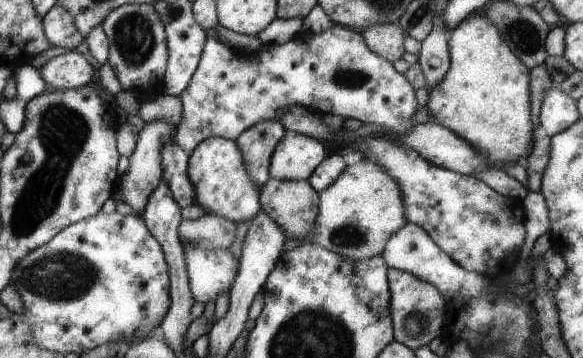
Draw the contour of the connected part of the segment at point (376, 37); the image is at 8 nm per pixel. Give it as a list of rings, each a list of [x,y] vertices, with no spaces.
[[[394,22],[375,24],[363,31],[363,40],[366,40],[367,48],[391,64],[399,60],[404,53],[405,36],[406,32],[403,32],[403,29]]]

